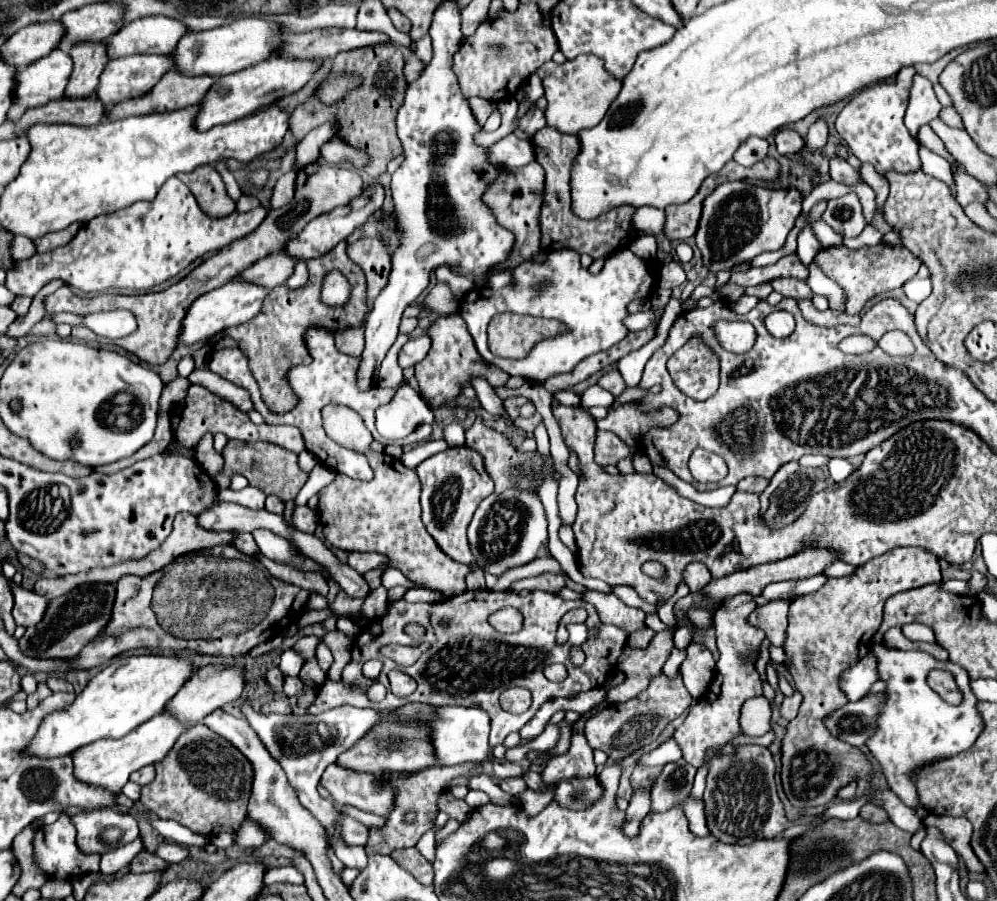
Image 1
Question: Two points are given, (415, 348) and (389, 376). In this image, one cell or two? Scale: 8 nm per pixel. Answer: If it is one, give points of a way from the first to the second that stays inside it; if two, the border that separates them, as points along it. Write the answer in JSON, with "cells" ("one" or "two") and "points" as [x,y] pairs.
{"cells":"two","points":[[403,370],[402,367],[400,367],[400,364],[398,363],[398,355],[399,352],[402,350],[402,347],[411,339]]}

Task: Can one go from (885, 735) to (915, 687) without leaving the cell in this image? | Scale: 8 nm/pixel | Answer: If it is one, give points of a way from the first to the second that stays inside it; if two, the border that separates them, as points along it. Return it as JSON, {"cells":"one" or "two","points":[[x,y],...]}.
{"cells":"one","points":[[923,695]]}

